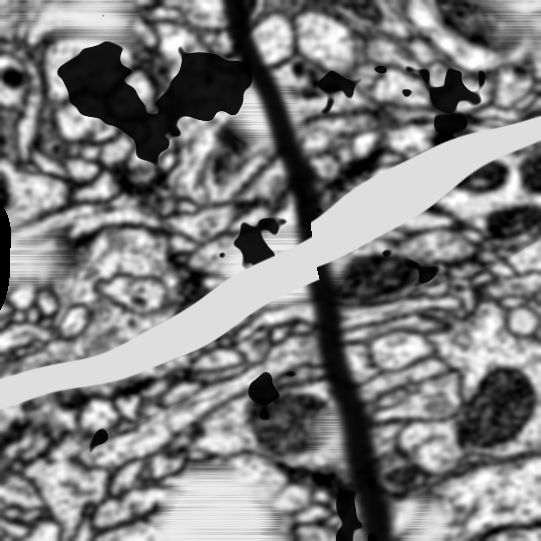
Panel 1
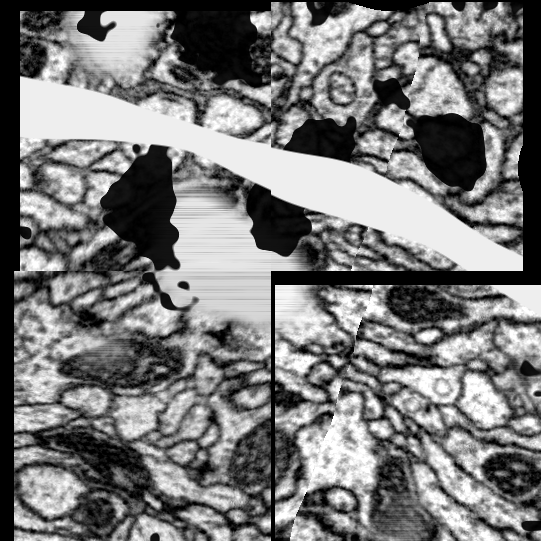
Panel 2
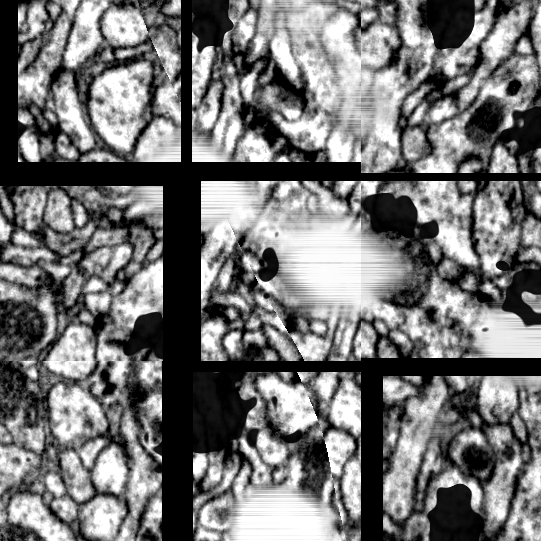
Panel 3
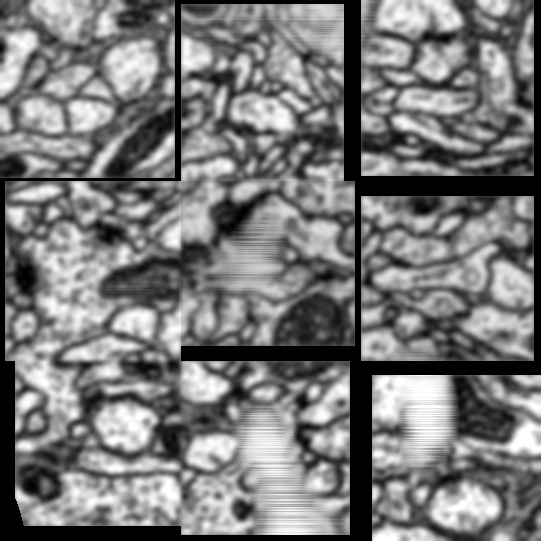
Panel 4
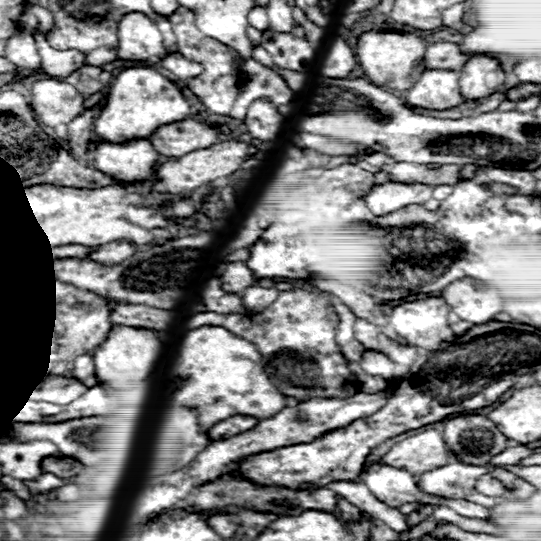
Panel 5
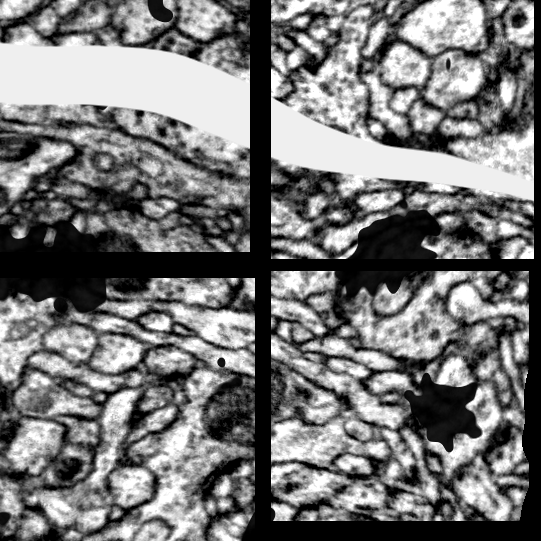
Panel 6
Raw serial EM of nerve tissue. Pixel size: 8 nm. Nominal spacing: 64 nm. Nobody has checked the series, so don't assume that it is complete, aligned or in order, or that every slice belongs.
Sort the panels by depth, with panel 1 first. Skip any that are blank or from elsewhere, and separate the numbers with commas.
1, 6, 3, 4, 2, 5

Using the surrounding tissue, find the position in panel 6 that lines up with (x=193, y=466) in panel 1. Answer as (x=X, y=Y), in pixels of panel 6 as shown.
(x=329, y=436)

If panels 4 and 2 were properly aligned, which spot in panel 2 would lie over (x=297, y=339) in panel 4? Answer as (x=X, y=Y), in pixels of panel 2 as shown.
(x=253, y=454)

